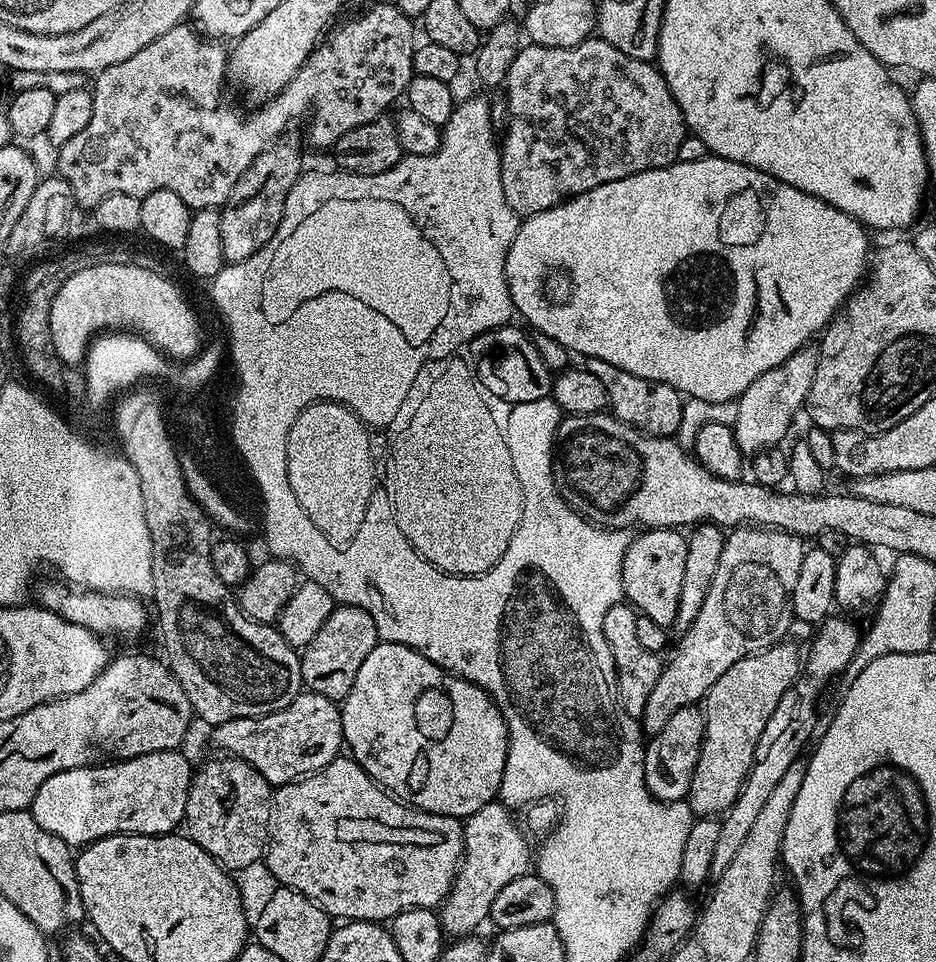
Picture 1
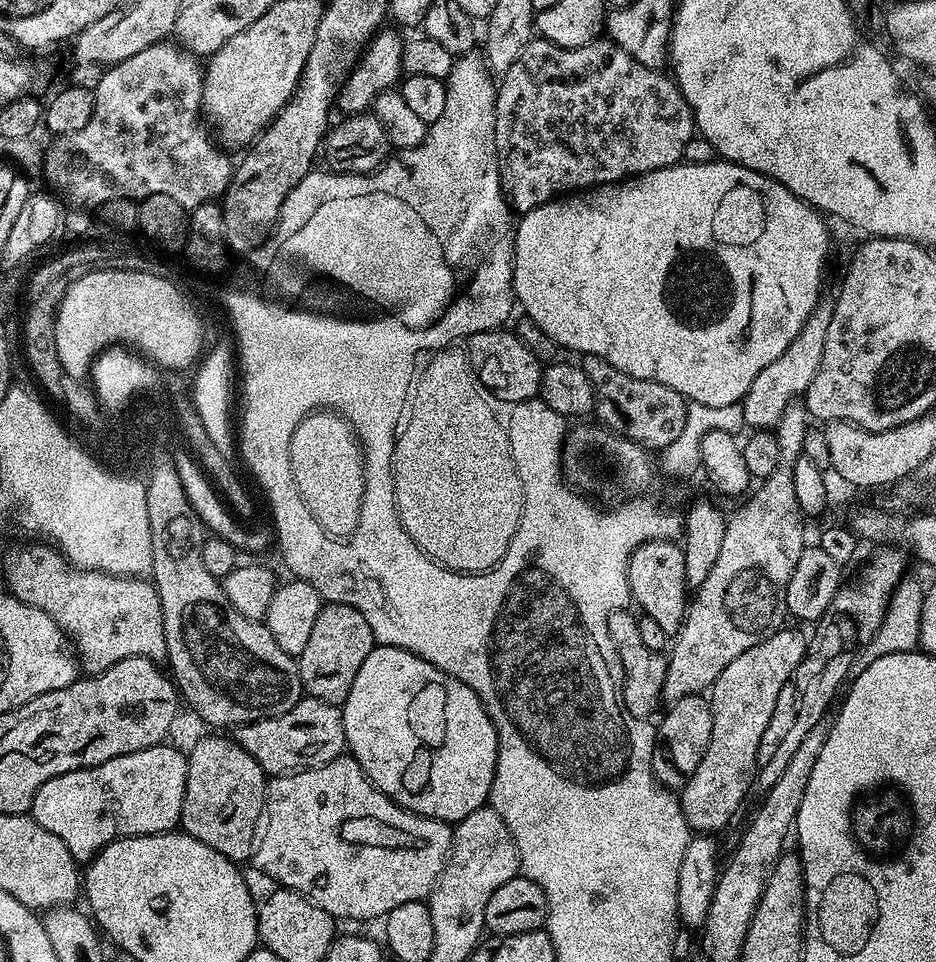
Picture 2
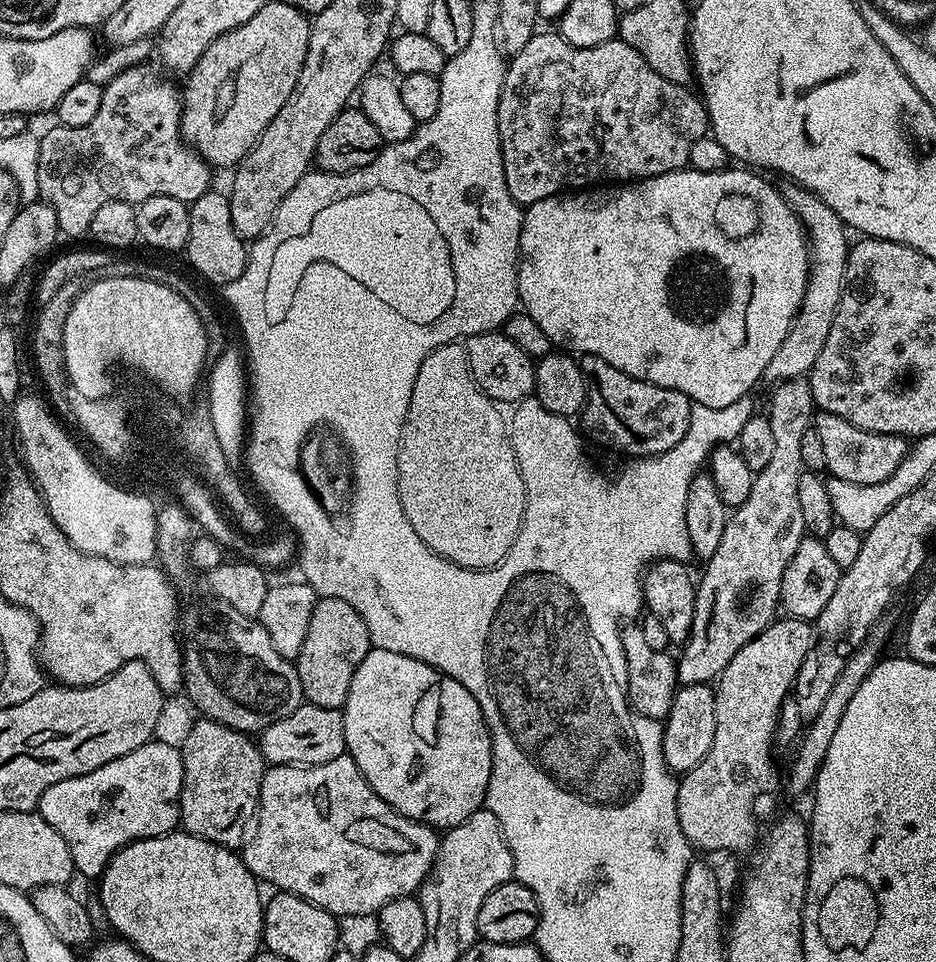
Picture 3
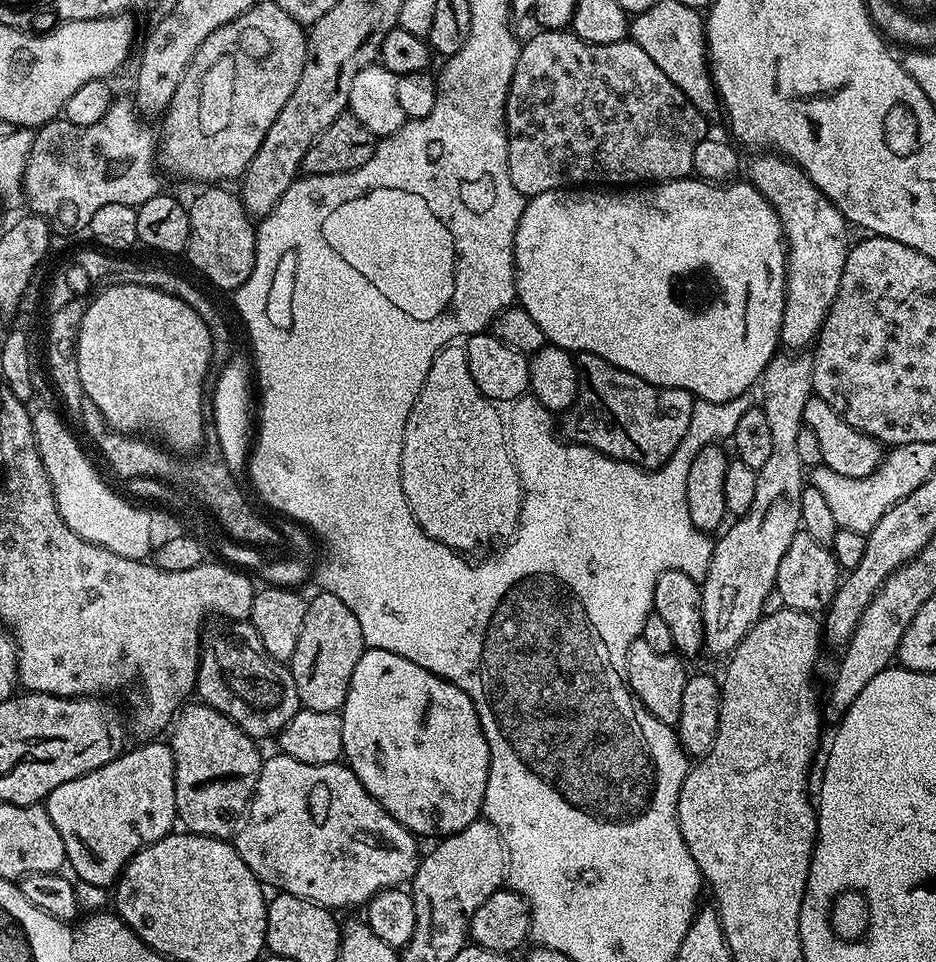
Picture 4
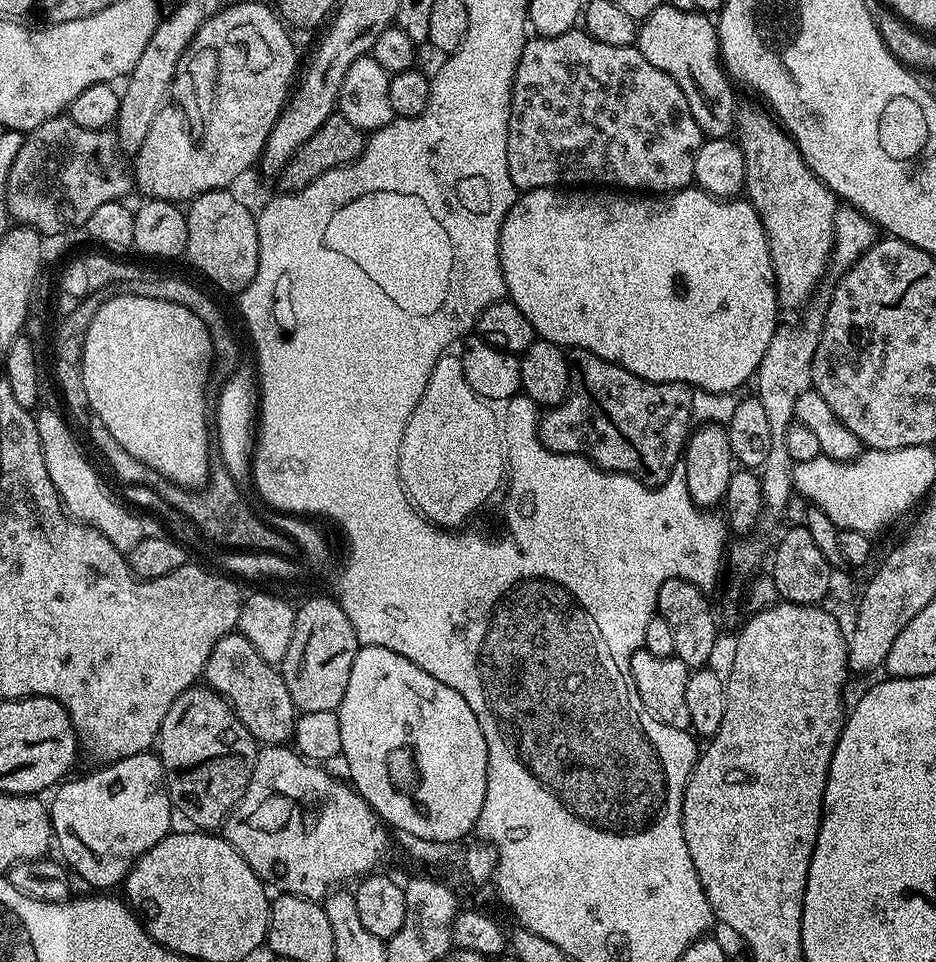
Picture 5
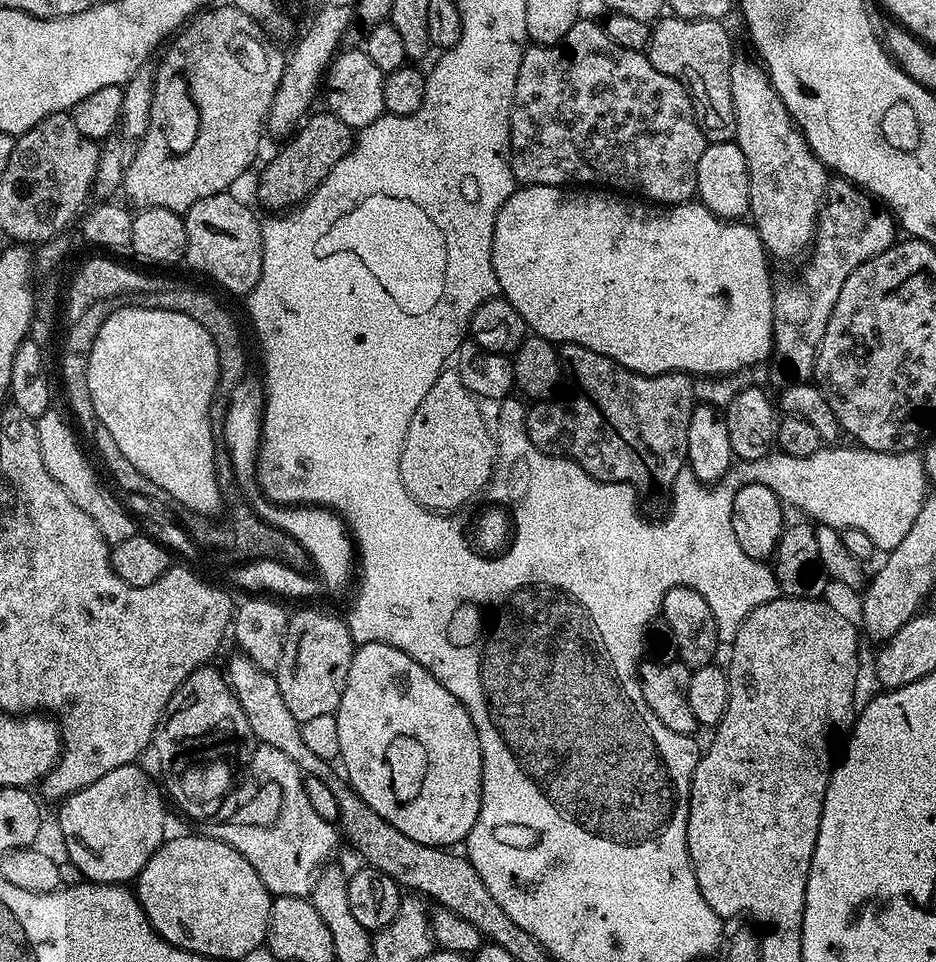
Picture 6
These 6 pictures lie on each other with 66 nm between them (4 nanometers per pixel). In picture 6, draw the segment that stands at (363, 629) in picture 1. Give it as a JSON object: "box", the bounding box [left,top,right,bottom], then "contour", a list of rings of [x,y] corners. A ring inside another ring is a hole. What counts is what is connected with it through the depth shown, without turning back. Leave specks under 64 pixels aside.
{"box":[275,608,354,722],"contour":[[[304,608],[301,612],[292,612],[288,618],[286,642],[282,646],[282,662],[278,662],[275,678],[278,690],[282,690],[282,699],[290,714],[301,722],[310,718],[319,718],[322,714],[335,713],[336,707],[342,702],[342,694],[346,690],[346,678],[350,674],[350,662],[354,645],[347,623],[328,612],[315,612],[312,608]]]}

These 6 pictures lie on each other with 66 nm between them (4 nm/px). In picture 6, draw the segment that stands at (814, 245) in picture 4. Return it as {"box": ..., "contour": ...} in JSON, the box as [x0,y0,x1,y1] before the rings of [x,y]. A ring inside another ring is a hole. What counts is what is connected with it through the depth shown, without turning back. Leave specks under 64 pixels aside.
{"box":[730,55,830,260],"contour":[[[740,55],[733,59],[730,66],[730,98],[734,98],[736,119],[734,142],[742,154],[746,154],[751,223],[769,257],[776,259],[777,256],[780,260],[803,257],[816,239],[816,222],[825,203],[824,191],[828,188],[830,173],[804,141],[778,90],[774,90],[763,64]]]}

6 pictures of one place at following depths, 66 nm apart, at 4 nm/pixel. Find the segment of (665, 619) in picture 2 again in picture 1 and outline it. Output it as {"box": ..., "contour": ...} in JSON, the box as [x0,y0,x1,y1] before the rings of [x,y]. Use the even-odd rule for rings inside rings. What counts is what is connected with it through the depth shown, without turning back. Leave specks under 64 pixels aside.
{"box":[622,528,688,629],"contour":[[[650,528],[629,543],[622,562],[622,586],[627,603],[639,615],[654,618],[658,626],[671,629],[678,614],[678,593],[686,571],[688,541],[683,531],[674,528]]]}

